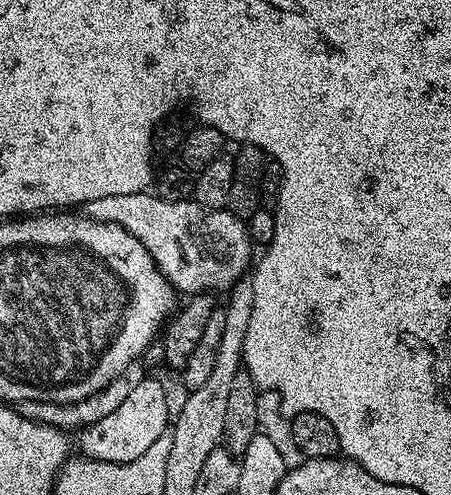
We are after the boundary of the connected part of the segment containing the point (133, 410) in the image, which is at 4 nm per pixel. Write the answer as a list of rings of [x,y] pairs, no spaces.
[[[147,378],[144,382],[135,382],[131,387],[129,396],[125,396],[125,404],[121,404],[121,408],[117,408],[117,412],[109,412],[109,416],[105,416],[105,420],[97,420],[97,424],[86,427],[78,435],[79,446],[84,455],[88,459],[105,462],[131,462],[142,456],[159,436],[165,433],[169,426],[169,414],[167,418],[167,394],[163,391],[163,386],[153,379]]]

